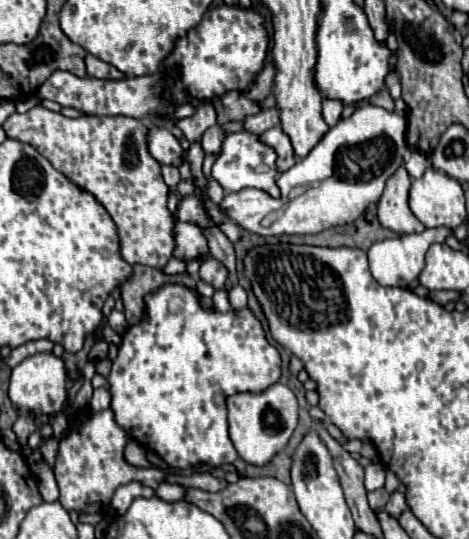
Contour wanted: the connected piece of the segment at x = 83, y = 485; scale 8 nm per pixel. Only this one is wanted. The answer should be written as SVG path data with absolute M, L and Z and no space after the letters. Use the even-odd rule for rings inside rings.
M111 410L81 416L77 426L71 426L71 434L59 442L59 458L55 462L55 480L61 490L59 502L65 510L77 510L79 514L101 512L103 508L109 508L111 496L121 484L139 480L155 490L163 482L166 474L162 469L129 466L123 460L123 446L127 440L129 436L117 426Z

